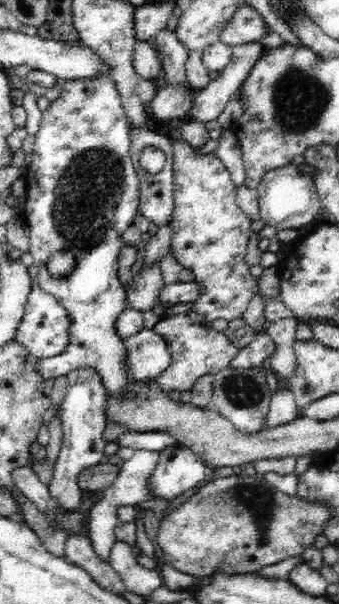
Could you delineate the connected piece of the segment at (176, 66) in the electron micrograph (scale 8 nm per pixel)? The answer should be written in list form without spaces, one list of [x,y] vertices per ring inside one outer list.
[[[163,28],[155,34],[156,46],[155,49],[159,52],[162,59],[164,79],[168,84],[174,86],[188,86],[186,77],[186,62],[189,58],[187,49],[179,46],[179,42],[174,32]]]

